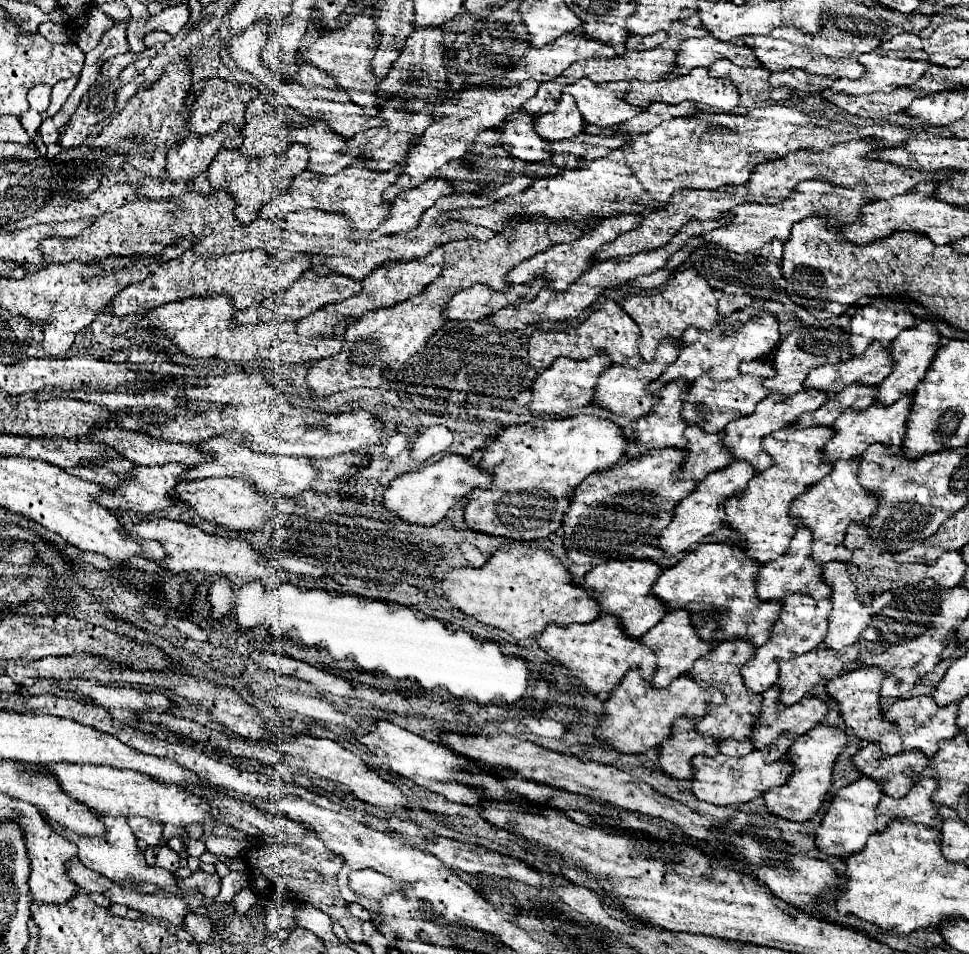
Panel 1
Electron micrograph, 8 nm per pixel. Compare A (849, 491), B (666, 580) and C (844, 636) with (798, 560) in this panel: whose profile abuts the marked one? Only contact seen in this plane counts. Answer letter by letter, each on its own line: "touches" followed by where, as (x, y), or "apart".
A: touches (812, 544)
B: touches (756, 589)
C: touches (825, 581)

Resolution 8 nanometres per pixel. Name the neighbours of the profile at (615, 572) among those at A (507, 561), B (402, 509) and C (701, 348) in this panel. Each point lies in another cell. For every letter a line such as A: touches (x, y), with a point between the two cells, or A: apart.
A: touches (592, 597)
B: apart
C: apart

